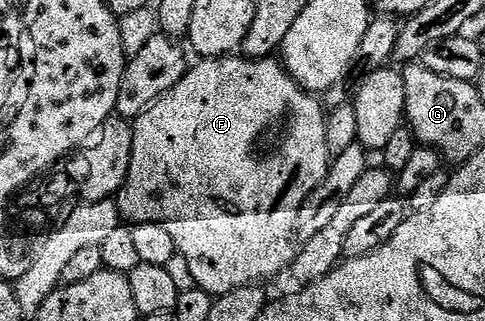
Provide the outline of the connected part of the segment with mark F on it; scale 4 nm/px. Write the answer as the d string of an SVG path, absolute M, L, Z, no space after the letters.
M233 53L218 59L201 58L199 62L197 67L196 64L189 66L188 72L182 77L182 81L178 81L178 85L174 85L174 89L167 91L157 103L147 107L135 119L130 169L123 187L118 192L118 206L121 216L129 224L175 225L178 228L179 254L189 259L196 286L213 297L219 297L234 289L251 287L264 281L260 279L272 279L291 268L298 250L300 210L310 195L322 185L334 156L328 147L328 117L323 102L290 74L279 58L249 59Z

